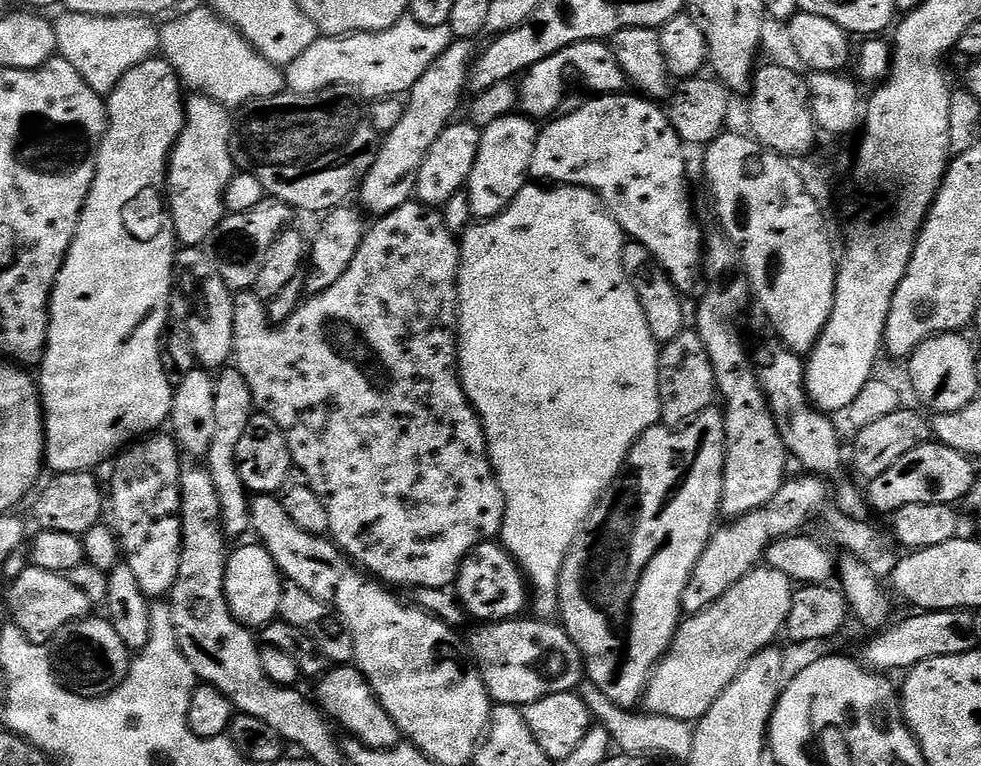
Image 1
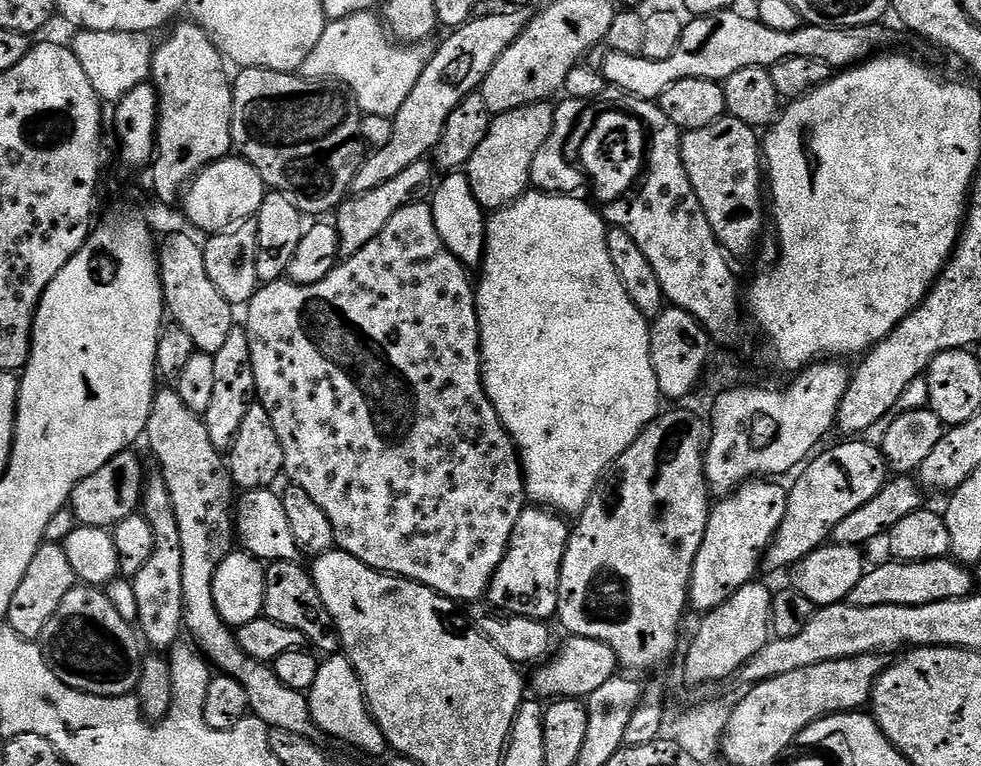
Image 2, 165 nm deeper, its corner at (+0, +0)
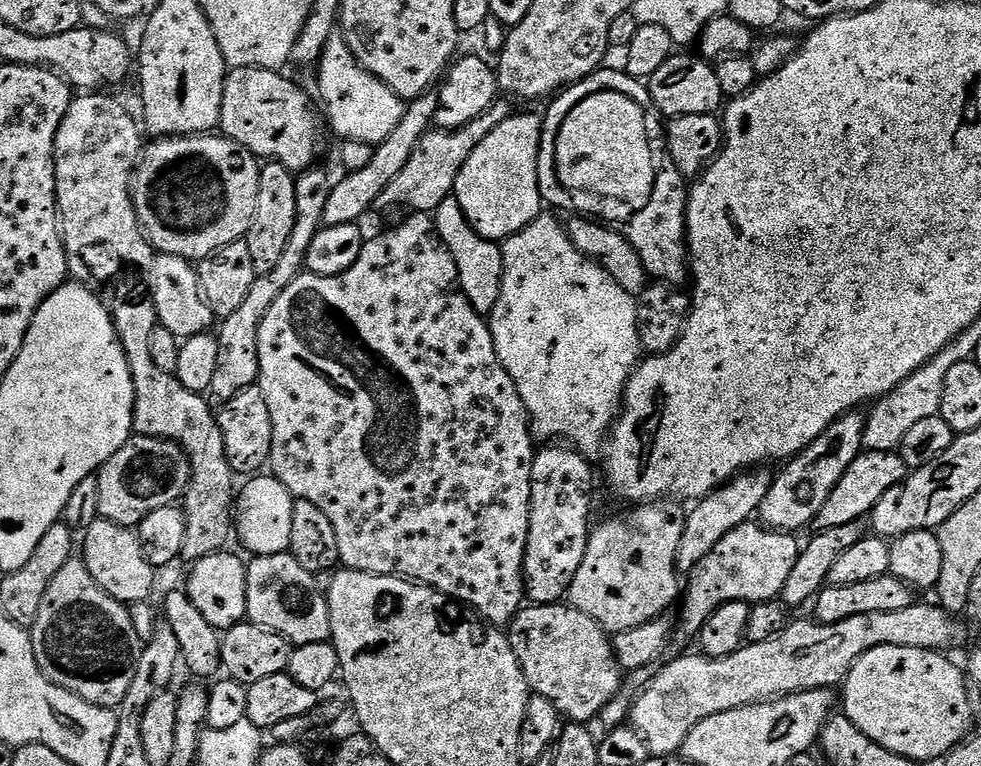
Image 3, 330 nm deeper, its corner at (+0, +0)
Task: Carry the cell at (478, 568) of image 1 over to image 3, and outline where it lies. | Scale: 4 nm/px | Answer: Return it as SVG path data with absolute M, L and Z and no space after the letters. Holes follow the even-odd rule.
M560 442L541 447L532 463L530 534L524 555L524 591L533 604L561 603L568 595L568 587L574 582L574 574L578 574L578 566L582 566L590 535L588 519L592 516L592 468L588 464L591 464L589 457Z

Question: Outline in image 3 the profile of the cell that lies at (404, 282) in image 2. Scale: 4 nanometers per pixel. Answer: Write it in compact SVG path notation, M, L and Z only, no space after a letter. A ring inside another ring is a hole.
M413 211L397 228L392 228L389 232L381 231L374 239L366 240L362 246L362 254L358 254L358 262L350 266L337 276L316 276L310 271L305 271L278 298L274 298L274 306L266 310L266 318L262 318L262 326L258 326L258 366L260 367L260 379L258 387L266 398L266 407L270 409L270 422L272 423L272 458L270 461L271 475L275 476L278 482L285 486L296 500L314 502L326 518L330 518L330 523L334 526L334 535L338 538L338 554L340 564L344 568L353 568L366 574L378 574L379 576L396 576L400 580L410 580L418 584L424 584L427 588L436 588L448 599L459 602L467 606L471 611L479 614L489 625L507 626L512 619L518 615L522 605L526 600L524 591L524 555L526 554L526 542L530 534L530 486L532 485L532 463L537 454L537 449L532 448L534 437L532 435L532 425L528 419L528 411L518 394L518 386L506 374L502 362L498 358L498 350L494 350L494 338L489 321L481 316L474 306L466 298L466 294L460 288L458 278L458 266L450 254L450 250L442 242L442 238L436 229L435 219L427 212Z

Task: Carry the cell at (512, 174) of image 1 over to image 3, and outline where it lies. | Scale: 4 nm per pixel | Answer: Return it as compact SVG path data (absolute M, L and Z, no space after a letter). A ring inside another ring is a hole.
M517 111L502 126L494 126L490 134L486 134L485 140L474 149L474 154L466 158L466 166L458 174L455 198L458 206L462 206L462 214L482 234L482 238L503 242L509 240L514 234L518 234L536 217L541 215L542 201L540 198L540 183L538 182L538 162L540 161L540 143L542 142L542 130L544 121L539 115L532 112Z

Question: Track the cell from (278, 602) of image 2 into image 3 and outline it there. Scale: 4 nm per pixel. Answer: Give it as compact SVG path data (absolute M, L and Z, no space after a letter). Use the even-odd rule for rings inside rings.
M291 551L265 556L252 556L247 561L247 619L271 632L285 636L294 646L310 646L310 642L329 642L330 610L325 589L306 566L292 557Z

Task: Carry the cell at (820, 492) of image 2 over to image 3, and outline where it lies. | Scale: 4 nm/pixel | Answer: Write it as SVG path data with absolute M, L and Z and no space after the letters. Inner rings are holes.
M861 451L860 456L854 458L854 462L850 462L850 470L842 474L842 482L838 482L834 490L830 490L830 498L826 498L822 510L816 515L815 527L817 529L837 528L863 521L874 510L874 506L882 502L882 494L886 494L886 490L900 488L909 472L909 468L902 462L899 451Z

